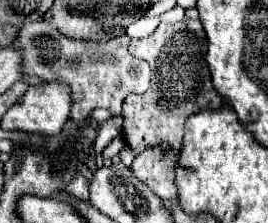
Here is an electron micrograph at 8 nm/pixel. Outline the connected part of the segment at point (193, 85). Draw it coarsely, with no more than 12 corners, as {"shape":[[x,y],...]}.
{"shape":[[200,20],[160,24],[130,42],[154,78],[124,102],[138,154],[180,150],[190,114],[224,104]]}

